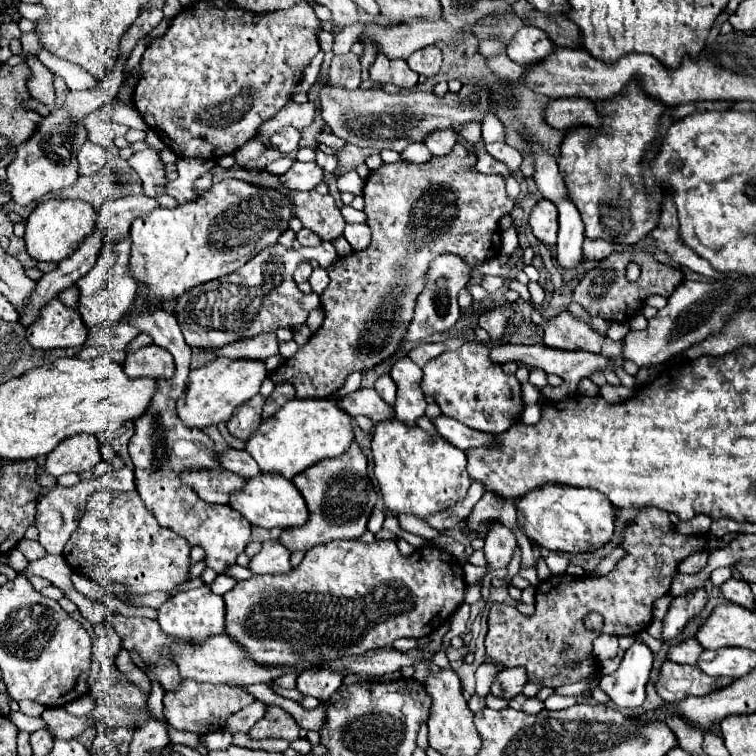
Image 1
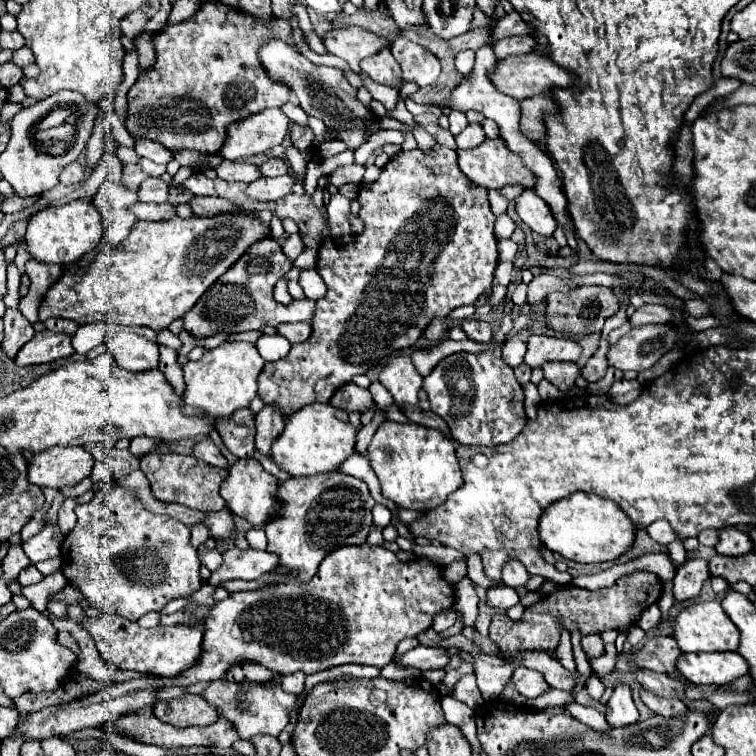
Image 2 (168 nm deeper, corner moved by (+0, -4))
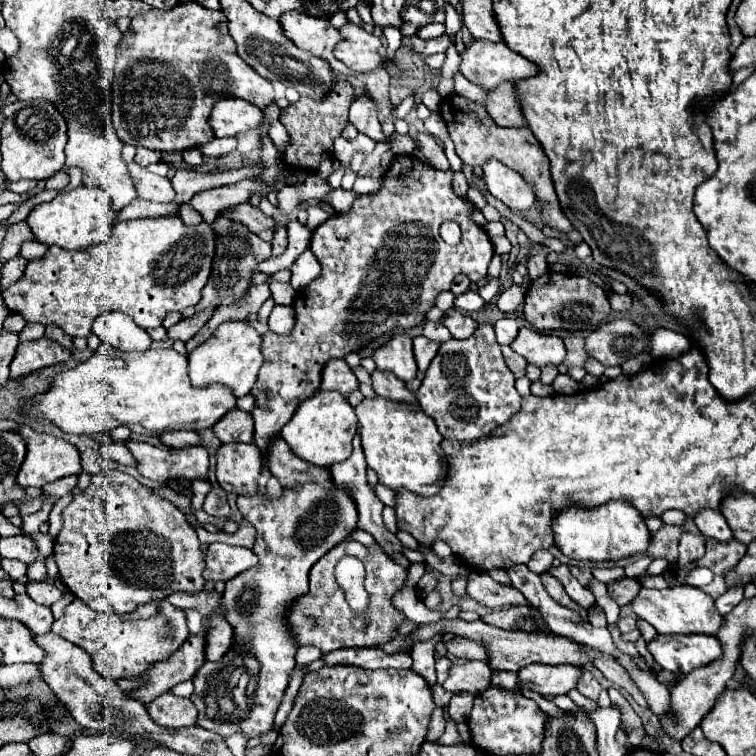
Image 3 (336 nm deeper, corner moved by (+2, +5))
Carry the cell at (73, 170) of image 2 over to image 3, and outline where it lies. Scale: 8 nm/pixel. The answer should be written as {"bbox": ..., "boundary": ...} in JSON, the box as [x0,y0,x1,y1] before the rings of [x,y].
{"bbox":[45,170,69,190],"boundary":[[[59,170],[59,172],[55,172],[51,178],[47,178],[45,188],[49,188],[49,190],[57,190],[57,188],[65,188],[67,184],[69,184],[69,176],[67,176],[67,172]]]}

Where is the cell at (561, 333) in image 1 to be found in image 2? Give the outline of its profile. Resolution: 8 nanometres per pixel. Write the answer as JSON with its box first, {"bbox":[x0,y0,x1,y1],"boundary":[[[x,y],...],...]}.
{"bbox":[525,335,581,369],"boundary":[[[531,335],[527,339],[525,363],[537,369],[547,361],[573,361],[575,363],[579,355],[581,355],[581,347],[567,337]]]}

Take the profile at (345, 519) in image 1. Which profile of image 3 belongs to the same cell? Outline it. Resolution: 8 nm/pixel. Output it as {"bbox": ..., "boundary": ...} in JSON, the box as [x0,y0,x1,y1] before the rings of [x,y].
{"bbox":[191,484,357,736],"boundary":[[[303,484],[295,488],[283,488],[279,498],[267,498],[265,490],[261,490],[255,498],[237,498],[237,508],[257,528],[257,542],[253,546],[255,554],[259,554],[259,566],[245,570],[227,582],[227,590],[223,594],[223,610],[227,610],[227,620],[235,628],[235,644],[219,662],[205,662],[195,674],[193,684],[195,690],[191,694],[191,702],[195,702],[199,710],[199,726],[207,728],[215,734],[231,736],[231,734],[247,734],[257,736],[261,732],[269,732],[275,722],[275,712],[285,696],[285,690],[291,680],[291,672],[295,668],[295,652],[297,646],[287,638],[287,630],[283,630],[283,622],[279,622],[279,614],[283,614],[283,606],[305,594],[309,590],[309,570],[313,564],[325,556],[335,544],[347,540],[351,532],[357,528],[357,506],[353,496],[345,486],[333,484],[325,488],[321,484]]]}

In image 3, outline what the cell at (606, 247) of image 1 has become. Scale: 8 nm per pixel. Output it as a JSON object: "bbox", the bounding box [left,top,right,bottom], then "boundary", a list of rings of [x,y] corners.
{"bbox":[520,221,546,244],"boundary":[[[524,221],[520,228],[525,232],[529,240],[536,244],[542,244],[546,236],[530,222]]]}

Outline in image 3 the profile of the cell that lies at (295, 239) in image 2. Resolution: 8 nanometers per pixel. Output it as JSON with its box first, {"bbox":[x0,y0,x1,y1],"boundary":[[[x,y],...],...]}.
{"bbox":[271,226,287,256],"boundary":[[[279,226],[275,230],[275,238],[271,240],[271,246],[273,246],[273,256],[279,256],[285,252],[287,248],[287,228],[285,226]]]}

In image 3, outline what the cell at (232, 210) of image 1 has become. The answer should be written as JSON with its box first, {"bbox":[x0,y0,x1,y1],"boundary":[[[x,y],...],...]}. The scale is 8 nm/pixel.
{"bbox":[5,214,217,336],"boundary":[[[177,214],[157,218],[137,218],[119,222],[109,240],[97,242],[83,250],[65,250],[49,246],[45,258],[31,260],[25,274],[5,294],[5,302],[11,312],[23,314],[27,322],[55,322],[63,326],[69,336],[89,336],[95,318],[101,312],[129,314],[141,328],[157,328],[169,312],[195,306],[201,298],[201,290],[209,278],[211,262],[215,256],[217,232],[211,224],[201,222],[197,226],[185,226]]]}

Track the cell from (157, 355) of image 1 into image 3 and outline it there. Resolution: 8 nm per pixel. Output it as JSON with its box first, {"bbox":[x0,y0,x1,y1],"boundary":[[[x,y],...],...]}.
{"bbox":[93,312,153,352],"boundary":[[[103,312],[93,324],[93,332],[117,350],[143,352],[149,350],[153,342],[143,328],[139,328],[127,314],[121,312]]]}

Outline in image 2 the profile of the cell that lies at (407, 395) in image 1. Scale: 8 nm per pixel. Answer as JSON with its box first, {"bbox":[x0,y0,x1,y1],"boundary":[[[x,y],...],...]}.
{"bbox":[379,355,423,405],"boundary":[[[407,355],[393,357],[379,373],[379,381],[389,389],[397,405],[401,403],[417,405],[417,393],[421,389],[423,377],[413,367],[411,357]]]}

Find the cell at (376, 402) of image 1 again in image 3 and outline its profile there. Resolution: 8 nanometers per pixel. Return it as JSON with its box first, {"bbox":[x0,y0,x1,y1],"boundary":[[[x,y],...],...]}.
{"bbox":[321,360,359,398],"boundary":[[[331,360],[323,370],[321,390],[337,390],[347,398],[353,390],[359,390],[359,380],[345,360]]]}

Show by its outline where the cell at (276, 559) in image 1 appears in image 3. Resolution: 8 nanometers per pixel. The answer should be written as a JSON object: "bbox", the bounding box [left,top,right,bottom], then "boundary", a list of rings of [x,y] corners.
{"bbox":[203,542,259,582],"boundary":[[[215,542],[209,546],[205,564],[207,564],[205,572],[203,572],[205,580],[227,582],[227,580],[235,578],[237,574],[241,574],[249,568],[255,568],[259,564],[259,556],[251,548]]]}

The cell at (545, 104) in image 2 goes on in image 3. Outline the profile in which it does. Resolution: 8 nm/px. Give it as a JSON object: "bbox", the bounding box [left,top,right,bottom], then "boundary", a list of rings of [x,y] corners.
{"bbox":[487,82,525,126],"boundary":[[[507,82],[499,86],[499,90],[489,92],[487,100],[487,112],[491,114],[493,122],[499,126],[525,126],[525,116],[521,110],[521,98],[515,90],[517,86]]]}

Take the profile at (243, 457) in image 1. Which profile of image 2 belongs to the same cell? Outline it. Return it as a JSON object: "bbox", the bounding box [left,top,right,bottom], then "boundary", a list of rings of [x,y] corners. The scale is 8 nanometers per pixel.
{"bbox":[193,439,227,467],"boundary":[[[203,439],[203,441],[195,443],[195,445],[193,445],[193,455],[195,455],[197,459],[213,465],[213,467],[227,467],[225,457],[223,457],[221,451],[213,445],[211,439]]]}

